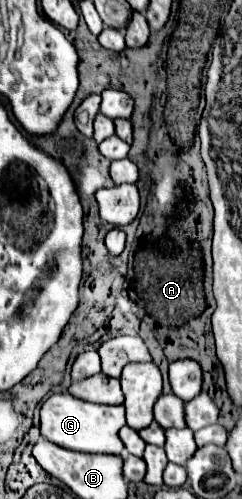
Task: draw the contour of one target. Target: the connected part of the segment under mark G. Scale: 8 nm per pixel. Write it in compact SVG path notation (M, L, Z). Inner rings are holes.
M68 392L52 394L40 410L40 432L46 440L84 454L120 454L124 450L122 440L118 438L118 430L126 424L124 406L102 406L84 402L80 398L70 396Z

